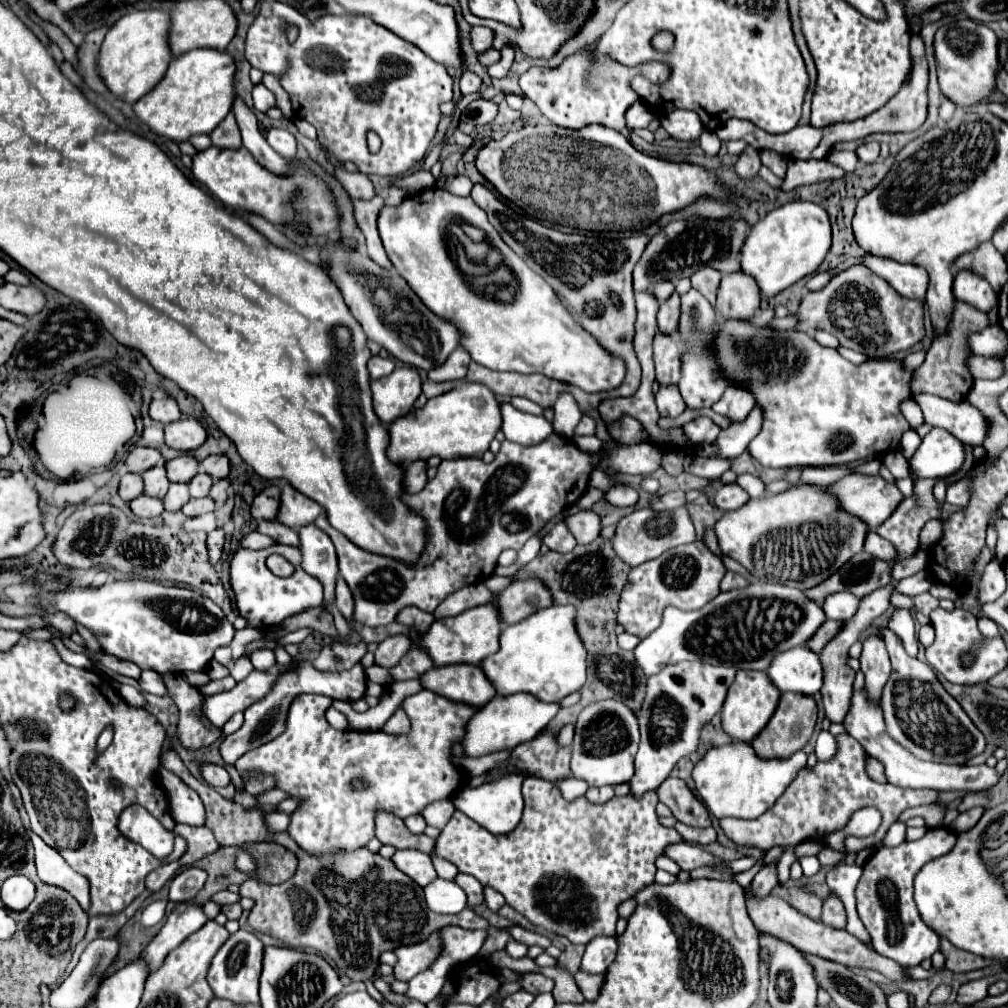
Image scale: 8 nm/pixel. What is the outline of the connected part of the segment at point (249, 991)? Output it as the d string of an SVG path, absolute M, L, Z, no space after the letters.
M238 929L228 941L218 949L208 971L208 983L216 997L224 997L236 1003L260 1003L258 997L258 979L262 973L262 941L244 929Z

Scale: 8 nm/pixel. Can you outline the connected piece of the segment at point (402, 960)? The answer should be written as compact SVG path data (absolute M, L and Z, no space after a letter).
M440 931L432 933L426 941L416 943L416 945L402 945L400 949L394 949L396 955L396 965L394 965L394 979L408 983L412 977L418 973L426 971L434 959L438 959L442 951L442 939Z

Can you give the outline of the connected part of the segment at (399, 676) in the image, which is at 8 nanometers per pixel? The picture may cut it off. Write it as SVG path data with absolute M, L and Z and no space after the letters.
M412 643L408 653L398 661L396 667L390 669L392 677L396 681L406 681L406 679L416 679L424 675L428 669L432 669L432 659L428 657L426 649L420 647L420 643Z

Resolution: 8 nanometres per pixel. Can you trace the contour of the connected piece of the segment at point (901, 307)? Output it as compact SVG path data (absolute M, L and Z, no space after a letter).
M852 265L838 273L820 291L808 291L800 303L798 317L798 331L824 329L838 337L842 347L860 351L868 359L884 359L892 353L906 351L924 337L922 301L904 299L864 265Z

